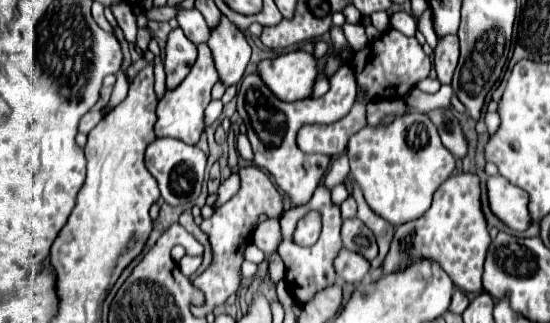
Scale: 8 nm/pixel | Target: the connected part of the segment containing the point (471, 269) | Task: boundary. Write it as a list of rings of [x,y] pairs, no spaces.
[[[460,172],[450,176],[434,192],[432,206],[424,216],[396,228],[390,252],[382,262],[382,274],[386,276],[398,270],[406,270],[420,260],[434,260],[444,268],[454,285],[464,292],[482,292],[482,266],[492,238],[486,216],[482,212],[480,194],[482,190],[478,174]]]

